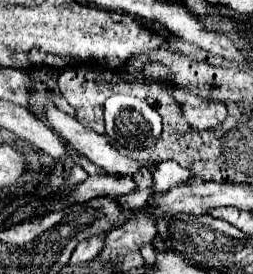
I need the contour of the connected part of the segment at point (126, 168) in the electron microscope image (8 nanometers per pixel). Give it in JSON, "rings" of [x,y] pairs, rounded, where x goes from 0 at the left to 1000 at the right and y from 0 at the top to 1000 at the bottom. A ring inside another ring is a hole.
{"rings":[[[186,380],[178,394],[178,445],[209,460],[209,474],[312,562],[344,569],[375,606],[407,613],[423,635],[534,635],[549,613],[549,591],[526,591],[502,569],[478,569],[423,511],[423,496],[399,496],[352,467],[336,467],[312,438],[281,431],[273,416],[241,409],[225,387]]]}

